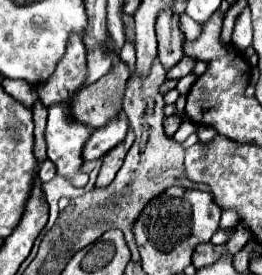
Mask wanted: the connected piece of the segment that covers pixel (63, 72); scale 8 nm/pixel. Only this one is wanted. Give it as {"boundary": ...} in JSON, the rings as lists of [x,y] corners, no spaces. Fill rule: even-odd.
{"boundary":[[[73,36],[69,46],[67,46],[67,54],[57,64],[57,70],[51,74],[49,80],[39,84],[39,88],[37,88],[41,102],[45,106],[53,106],[53,104],[65,102],[83,84],[85,74],[87,74],[87,68],[85,68],[85,46],[83,46],[81,38]]]}

